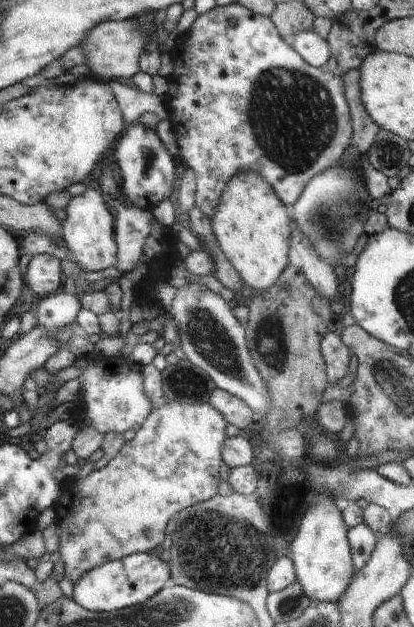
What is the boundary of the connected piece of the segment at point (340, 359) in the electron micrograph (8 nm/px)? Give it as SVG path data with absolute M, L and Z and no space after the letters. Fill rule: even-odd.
M334 332L325 333L320 342L320 349L330 384L335 385L337 380L346 375L352 352Z

